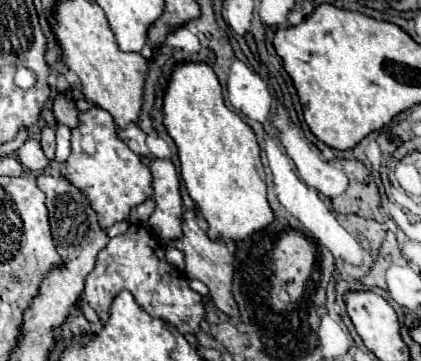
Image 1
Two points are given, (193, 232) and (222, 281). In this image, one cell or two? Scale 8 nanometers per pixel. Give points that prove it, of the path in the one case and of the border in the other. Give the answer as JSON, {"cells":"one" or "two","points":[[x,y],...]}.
{"cells":"one","points":[[212,256]]}

